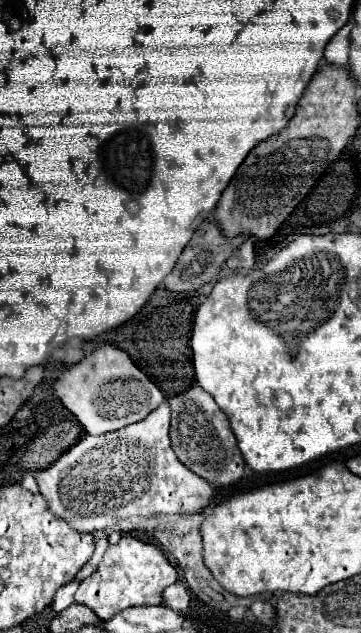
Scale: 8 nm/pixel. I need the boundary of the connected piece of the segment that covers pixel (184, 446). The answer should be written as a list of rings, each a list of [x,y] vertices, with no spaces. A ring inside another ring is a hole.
[[[195,386],[195,388],[189,388],[189,390],[173,396],[169,402],[173,408],[173,414],[171,414],[171,448],[173,448],[175,456],[177,458],[179,456],[195,456],[193,464],[185,460],[185,466],[189,470],[193,470],[197,476],[205,478],[215,488],[235,484],[245,474],[245,462],[243,462],[243,456],[237,448],[237,440],[229,428],[227,416],[215,404],[213,396],[207,394],[203,388]]]

